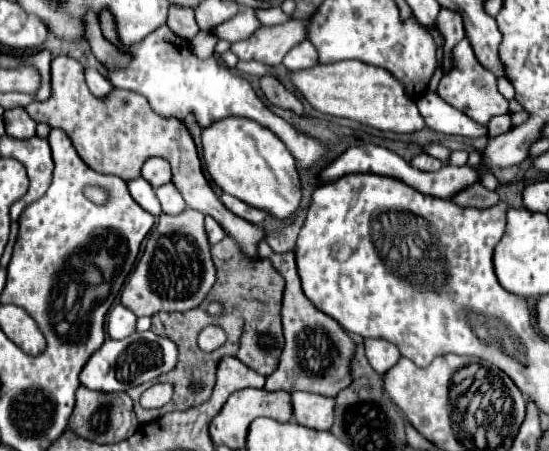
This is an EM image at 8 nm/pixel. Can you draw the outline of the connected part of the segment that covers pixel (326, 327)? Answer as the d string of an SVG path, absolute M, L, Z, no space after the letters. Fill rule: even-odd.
M263 238L257 244L257 250L269 256L273 266L281 272L285 278L285 294L283 294L283 308L281 308L281 320L283 320L283 334L285 334L285 348L281 354L279 368L267 376L265 390L279 390L271 386L287 386L287 392L313 392L321 396L335 396L339 390L345 390L351 384L351 362L355 356L355 342L351 336L339 326L337 320L317 310L301 292L301 282L297 272L295 254L275 254L267 240Z

